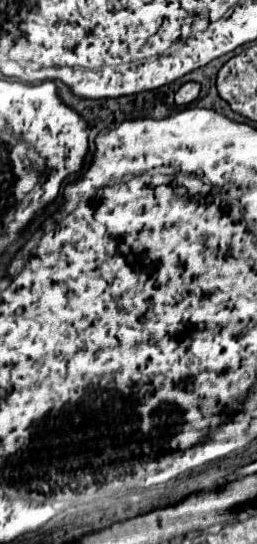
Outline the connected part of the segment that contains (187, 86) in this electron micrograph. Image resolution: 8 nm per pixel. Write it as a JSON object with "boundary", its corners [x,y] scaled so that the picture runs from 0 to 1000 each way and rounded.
{"boundary":[[[720,151],[681,169],[681,191],[735,191],[774,176],[774,154],[767,151]]]}

